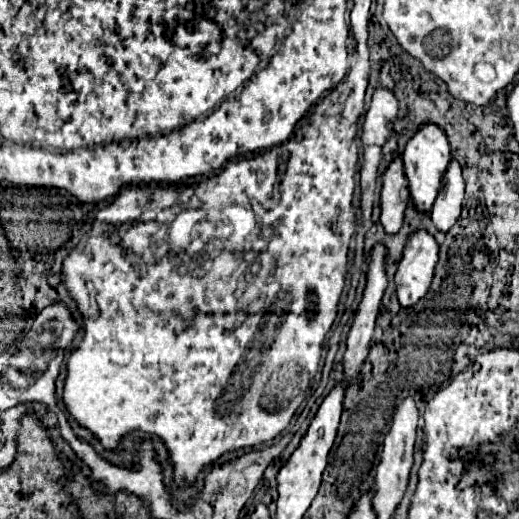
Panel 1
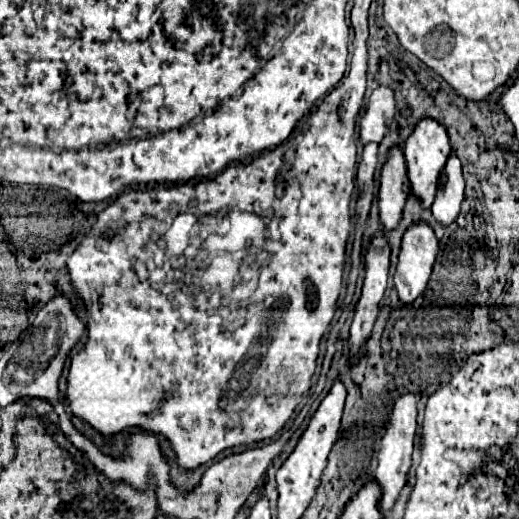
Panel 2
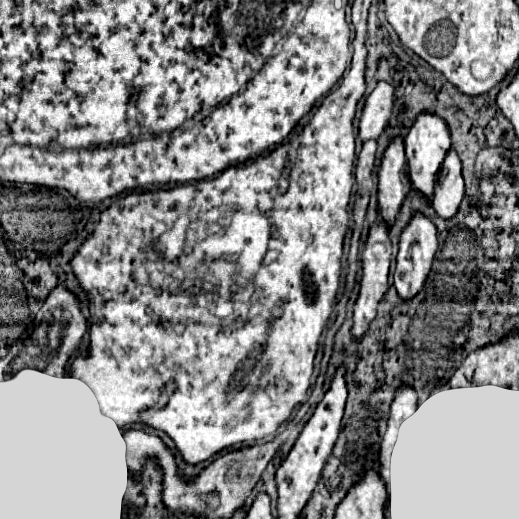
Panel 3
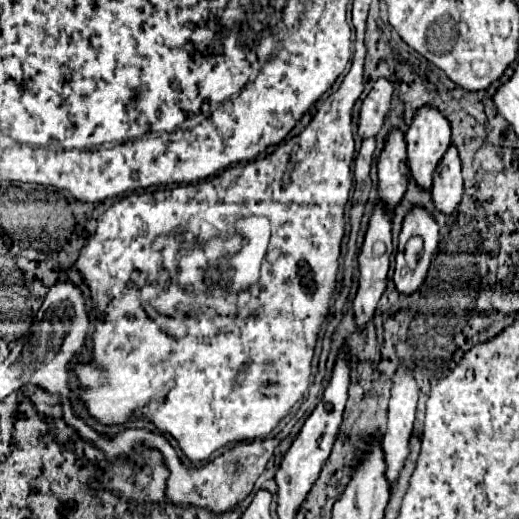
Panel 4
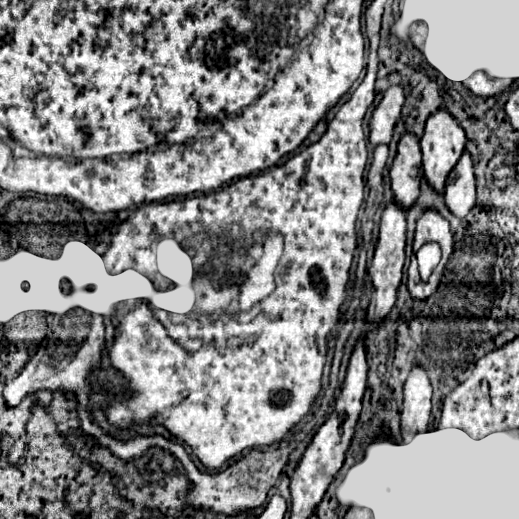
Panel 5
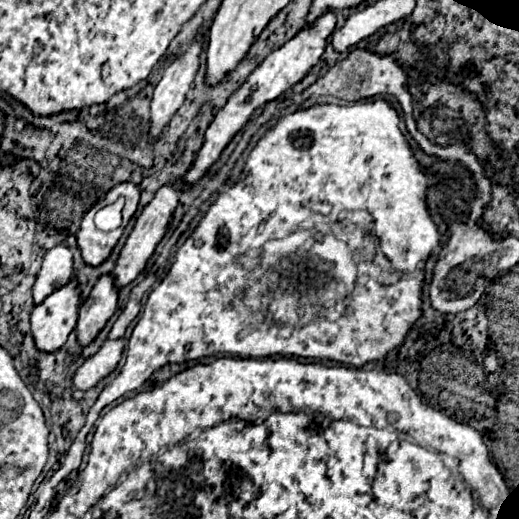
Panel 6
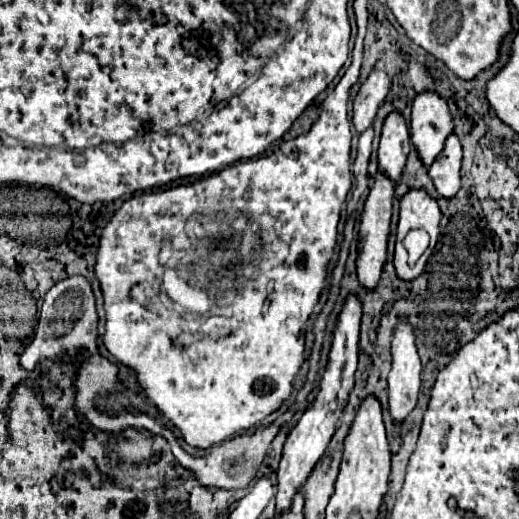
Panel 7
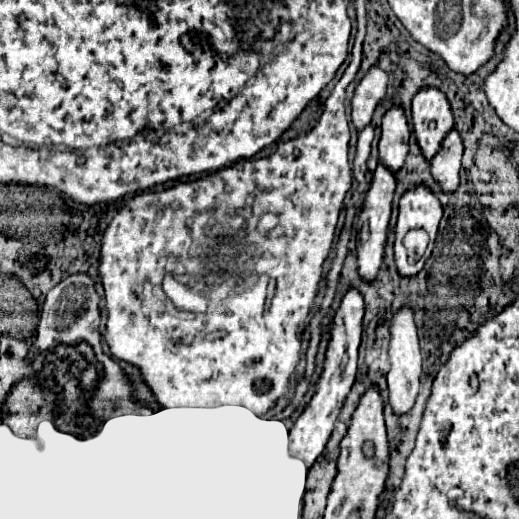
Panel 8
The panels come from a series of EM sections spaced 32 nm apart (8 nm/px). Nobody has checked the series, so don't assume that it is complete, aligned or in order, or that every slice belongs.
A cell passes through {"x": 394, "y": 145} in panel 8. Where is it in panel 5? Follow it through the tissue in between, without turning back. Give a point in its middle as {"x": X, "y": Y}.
{"x": 406, "y": 174}

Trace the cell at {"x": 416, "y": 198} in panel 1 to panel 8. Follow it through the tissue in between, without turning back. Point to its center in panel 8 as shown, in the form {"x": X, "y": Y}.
{"x": 433, "y": 119}

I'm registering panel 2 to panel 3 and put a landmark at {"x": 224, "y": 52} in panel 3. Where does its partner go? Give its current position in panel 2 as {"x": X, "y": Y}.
{"x": 224, "y": 52}

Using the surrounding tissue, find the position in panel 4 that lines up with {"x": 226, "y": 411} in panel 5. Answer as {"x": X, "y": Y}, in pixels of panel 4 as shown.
{"x": 212, "y": 401}

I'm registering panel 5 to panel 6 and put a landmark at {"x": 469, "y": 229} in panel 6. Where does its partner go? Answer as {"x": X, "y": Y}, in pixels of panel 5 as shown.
{"x": 89, "y": 375}

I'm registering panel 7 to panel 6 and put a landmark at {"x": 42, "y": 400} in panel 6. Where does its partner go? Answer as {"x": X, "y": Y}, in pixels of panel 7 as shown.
{"x": 411, "y": 49}

